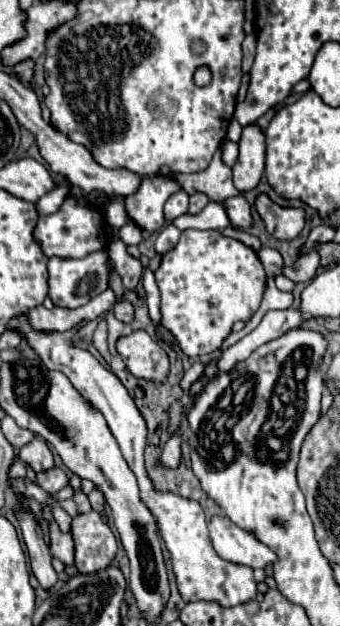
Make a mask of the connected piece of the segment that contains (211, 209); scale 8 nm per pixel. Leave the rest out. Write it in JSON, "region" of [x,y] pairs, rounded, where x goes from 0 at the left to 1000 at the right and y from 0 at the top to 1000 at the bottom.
{"region":[[[618,323],[588,342],[535,342],[529,348],[512,348],[506,358],[524,367],[659,367],[676,361],[676,351],[647,323]]]}

